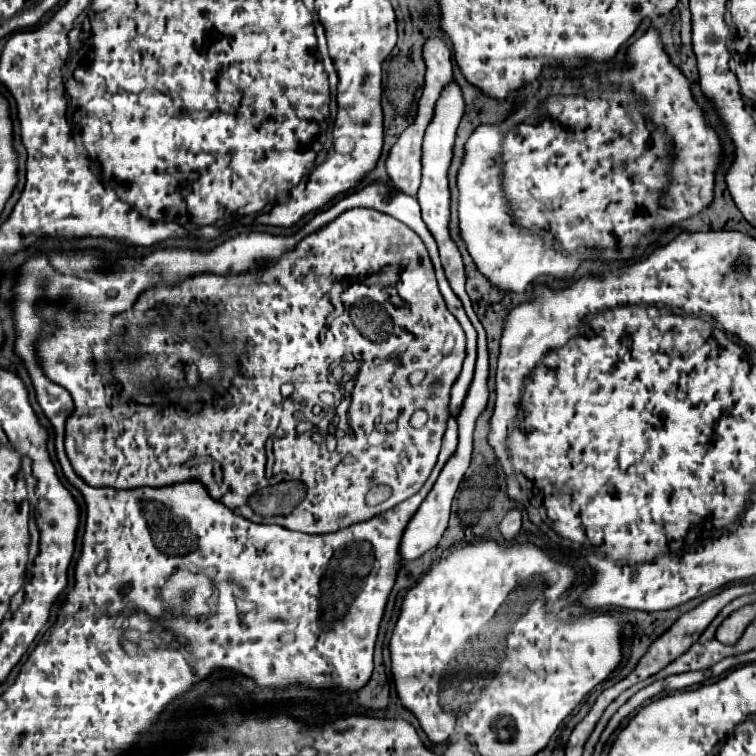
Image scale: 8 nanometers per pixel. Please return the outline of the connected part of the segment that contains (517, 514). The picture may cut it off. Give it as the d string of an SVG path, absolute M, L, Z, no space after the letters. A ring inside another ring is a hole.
M517 509L509 511L509 513L503 517L503 521L501 521L499 527L501 527L503 537L505 537L507 541L511 541L511 539L517 535L519 527L521 527L521 511L517 511Z

